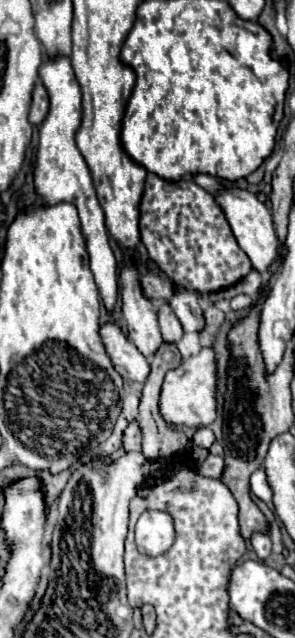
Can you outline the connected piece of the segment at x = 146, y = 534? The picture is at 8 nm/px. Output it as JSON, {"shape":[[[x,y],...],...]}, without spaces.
{"shape":[[[142,512],[136,524],[136,546],[142,554],[164,554],[174,540],[174,524],[166,512]]]}

